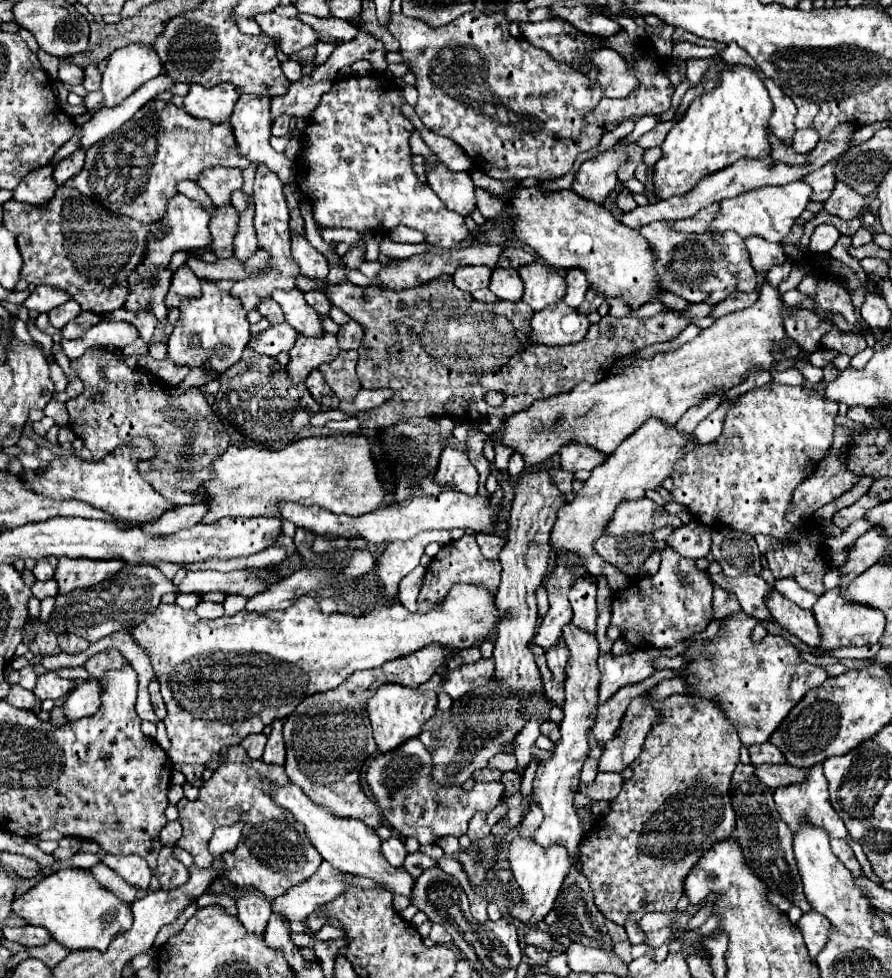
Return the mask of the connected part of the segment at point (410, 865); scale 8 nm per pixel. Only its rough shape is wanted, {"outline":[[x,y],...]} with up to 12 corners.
{"outline":[[420,851],[410,853],[404,871],[418,879],[422,871],[436,867],[434,859]]}

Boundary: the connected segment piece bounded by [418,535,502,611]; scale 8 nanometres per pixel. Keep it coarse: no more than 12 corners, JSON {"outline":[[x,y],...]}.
{"outline":[[474,535],[444,545],[428,565],[418,611],[456,583],[496,593],[502,567]]}

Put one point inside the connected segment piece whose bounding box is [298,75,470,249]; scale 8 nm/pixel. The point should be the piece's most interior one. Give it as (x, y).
(355, 167)

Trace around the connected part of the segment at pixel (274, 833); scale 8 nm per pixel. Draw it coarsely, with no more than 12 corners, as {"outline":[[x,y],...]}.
{"outline":[[240,745],[178,803],[176,845],[210,867],[206,841],[244,821],[224,875],[268,899],[318,871],[304,825],[260,783],[282,765]]}

